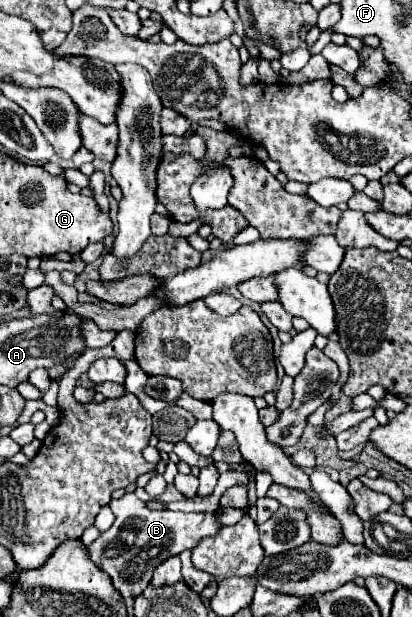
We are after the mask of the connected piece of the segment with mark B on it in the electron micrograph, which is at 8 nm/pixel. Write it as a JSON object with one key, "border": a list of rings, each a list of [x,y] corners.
{"border":[[[124,494],[120,500],[112,500],[110,508],[116,514],[116,520],[110,530],[100,534],[88,546],[88,554],[98,568],[110,574],[114,588],[122,594],[122,598],[136,598],[142,594],[160,562],[184,550],[192,550],[204,536],[212,536],[220,528],[214,514],[150,510],[136,498],[136,494]]]}

